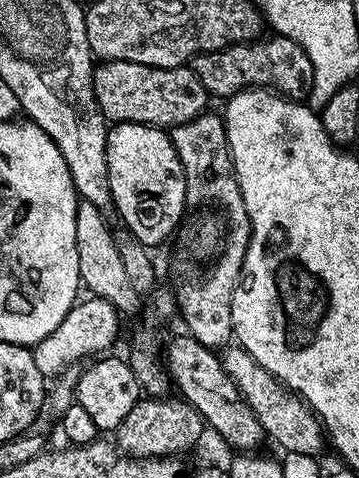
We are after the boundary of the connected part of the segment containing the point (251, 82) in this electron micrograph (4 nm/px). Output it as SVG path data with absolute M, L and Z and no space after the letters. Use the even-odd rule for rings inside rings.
M274 34L272 38L236 43L218 51L196 55L187 66L193 70L195 77L199 77L199 81L203 81L203 89L210 96L217 98L218 95L221 101L250 89L272 89L287 99L304 100L313 87L313 70L307 53L303 53L303 49L285 35Z

